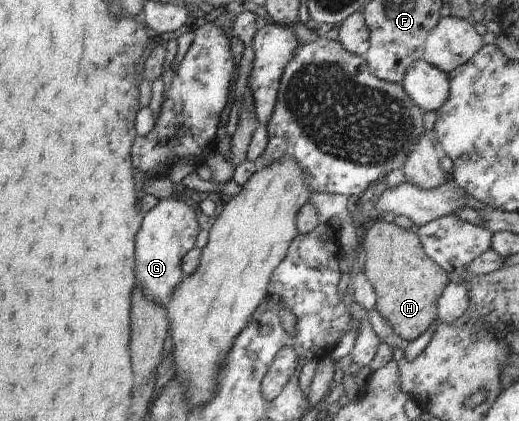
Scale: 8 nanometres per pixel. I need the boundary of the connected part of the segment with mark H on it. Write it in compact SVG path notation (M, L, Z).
M375 221L367 232L362 232L365 240L361 241L362 268L366 270L366 277L372 284L376 294L376 310L389 321L393 330L407 342L419 338L433 321L438 318L438 300L444 288L450 282L447 271L427 256L419 237L413 231L404 229L394 222Z

